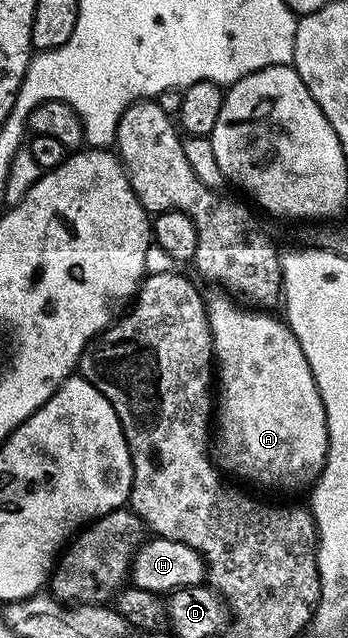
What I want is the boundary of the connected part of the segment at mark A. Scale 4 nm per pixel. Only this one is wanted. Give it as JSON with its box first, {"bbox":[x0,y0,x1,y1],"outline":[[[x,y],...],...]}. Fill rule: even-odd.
{"bbox":[207,296,327,490],"outline":[[[230,296],[210,299],[207,302],[207,319],[211,329],[213,358],[217,363],[217,422],[219,418],[219,435],[213,438],[213,454],[217,459],[220,471],[228,475],[236,474],[247,482],[256,482],[259,486],[288,486],[291,490],[303,490],[314,487],[319,481],[319,473],[327,463],[327,417],[319,389],[315,383],[313,372],[309,368],[309,360],[305,360],[305,352],[301,352],[301,344],[297,336],[293,336],[291,327],[282,317],[274,318],[274,313],[264,312],[259,308],[248,308]]]}

